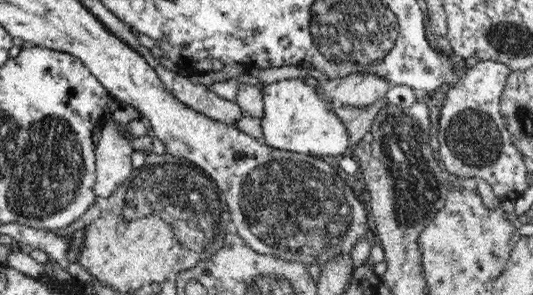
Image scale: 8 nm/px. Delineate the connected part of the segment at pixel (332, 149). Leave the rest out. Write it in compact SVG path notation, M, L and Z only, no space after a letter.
M282 79L262 86L263 142L275 149L306 154L309 157L342 156L350 146L346 125L334 114L332 102L320 98L315 87L302 79Z

